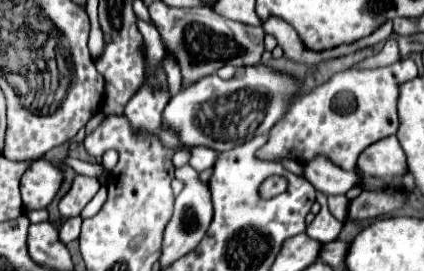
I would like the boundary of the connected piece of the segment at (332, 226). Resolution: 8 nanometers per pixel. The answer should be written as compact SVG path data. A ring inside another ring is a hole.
M316 192L316 201L321 205L321 211L317 213L317 217L313 219L313 223L307 225L307 235L311 239L317 239L321 243L327 241L335 241L343 223L339 223L331 213L329 213L327 205L327 197L321 192Z

